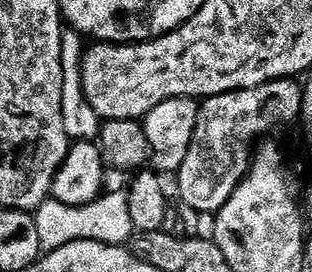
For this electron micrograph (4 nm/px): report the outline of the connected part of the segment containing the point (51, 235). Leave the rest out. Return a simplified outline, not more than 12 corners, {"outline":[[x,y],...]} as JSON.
{"outline":[[124,190],[38,207],[42,252],[71,241],[128,244]]}

